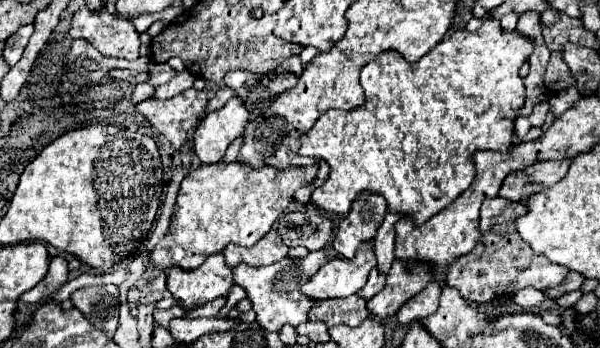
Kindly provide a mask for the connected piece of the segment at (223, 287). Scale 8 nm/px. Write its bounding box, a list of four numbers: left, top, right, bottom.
[167,253,231,307]

